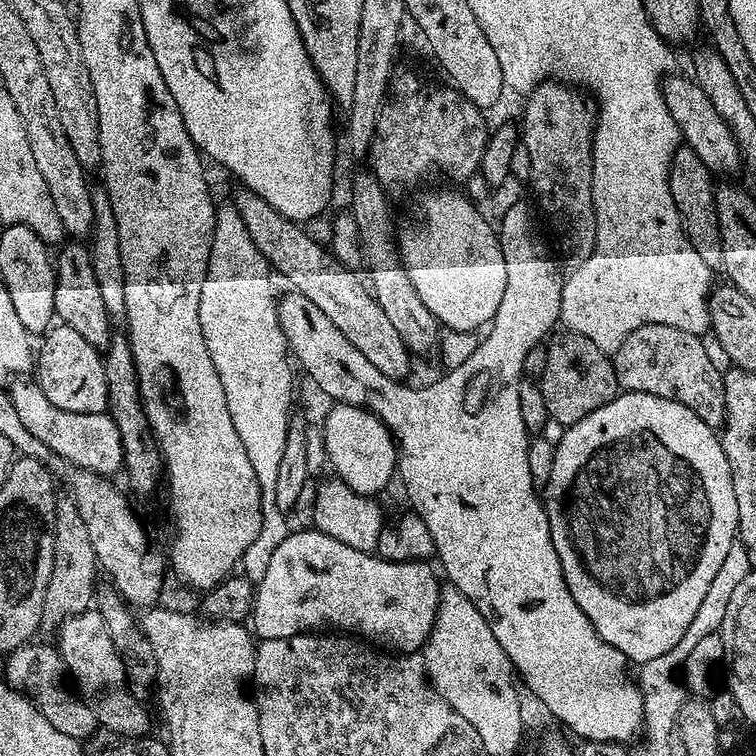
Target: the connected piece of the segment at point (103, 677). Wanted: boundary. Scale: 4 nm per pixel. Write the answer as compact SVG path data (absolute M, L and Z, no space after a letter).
M97 610L82 612L76 616L70 616L61 625L58 633L60 638L56 641L60 656L64 660L65 667L77 688L80 698L87 702L96 716L97 723L105 730L114 733L122 733L127 736L145 736L151 729L148 709L142 702L132 697L127 690L127 678L123 661L112 642L110 632L106 627L102 616Z

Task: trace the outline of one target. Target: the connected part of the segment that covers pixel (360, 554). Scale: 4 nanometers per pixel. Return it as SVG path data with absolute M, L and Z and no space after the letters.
M315 530L289 531L282 546L274 550L262 582L255 585L250 613L250 621L252 620L253 624L251 627L260 640L290 638L311 633L313 630L335 630L337 633L351 634L361 641L371 642L400 654L419 653L432 633L440 605L442 584L436 581L437 569L432 569L432 566L423 560L384 560L378 554L354 550L354 546L346 546L346 542L338 542L338 538L330 538L330 534Z

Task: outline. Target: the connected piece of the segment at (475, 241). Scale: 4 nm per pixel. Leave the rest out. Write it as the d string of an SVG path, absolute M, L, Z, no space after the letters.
M440 188L437 192L428 192L416 204L416 213L398 228L398 251L400 253L400 262L404 265L404 270L410 282L414 284L414 290L418 292L418 298L422 298L422 302L426 306L426 310L430 310L430 314L434 314L434 318L445 329L453 332L470 332L475 333L476 328L483 329L491 324L494 314L498 314L498 302L502 302L502 293L506 291L506 258L502 258L502 246L500 238L495 227L488 225L489 217L479 212L466 197L460 192L451 192L448 188Z

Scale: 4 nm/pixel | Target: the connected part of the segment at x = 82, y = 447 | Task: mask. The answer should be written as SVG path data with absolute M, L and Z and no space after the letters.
M29 382L25 388L20 388L17 392L13 391L11 397L18 418L22 418L22 426L26 426L26 430L30 430L30 434L34 434L38 442L46 445L51 455L60 456L69 460L71 464L97 472L105 478L115 477L115 472L123 469L122 435L108 412L74 414L58 410L58 406L54 406L54 402L50 402L50 398L42 394L40 385L35 382Z

